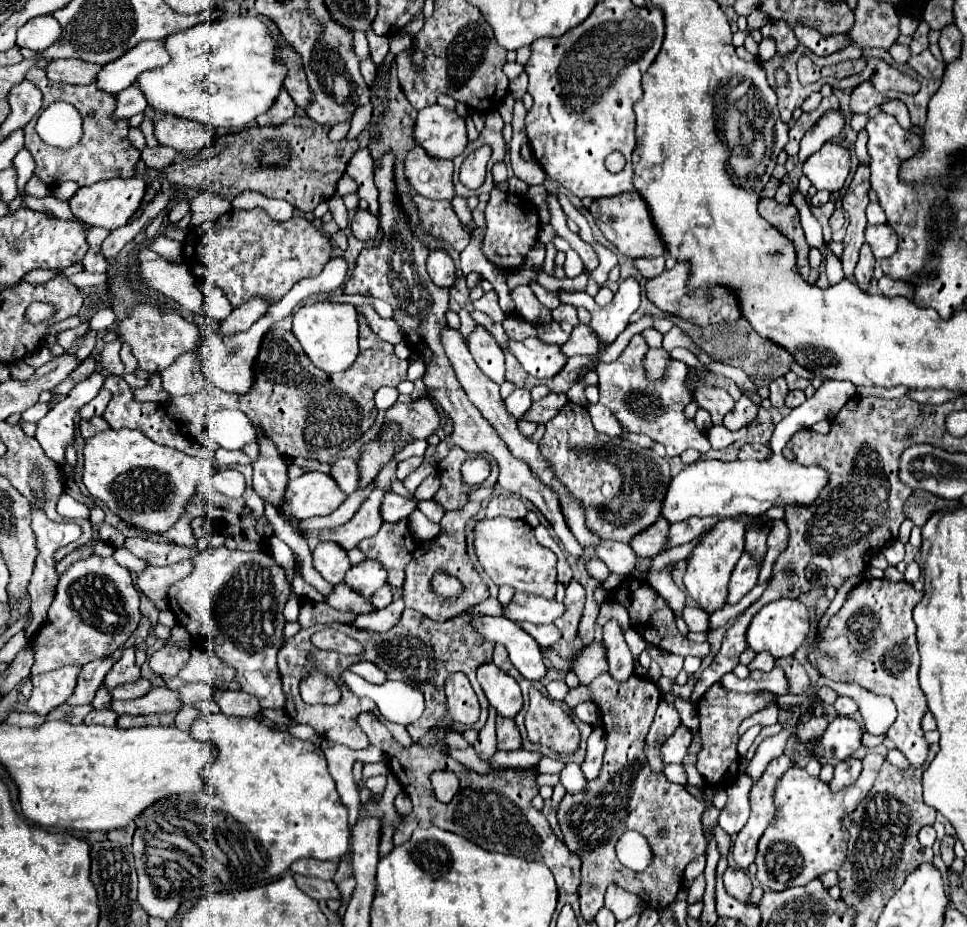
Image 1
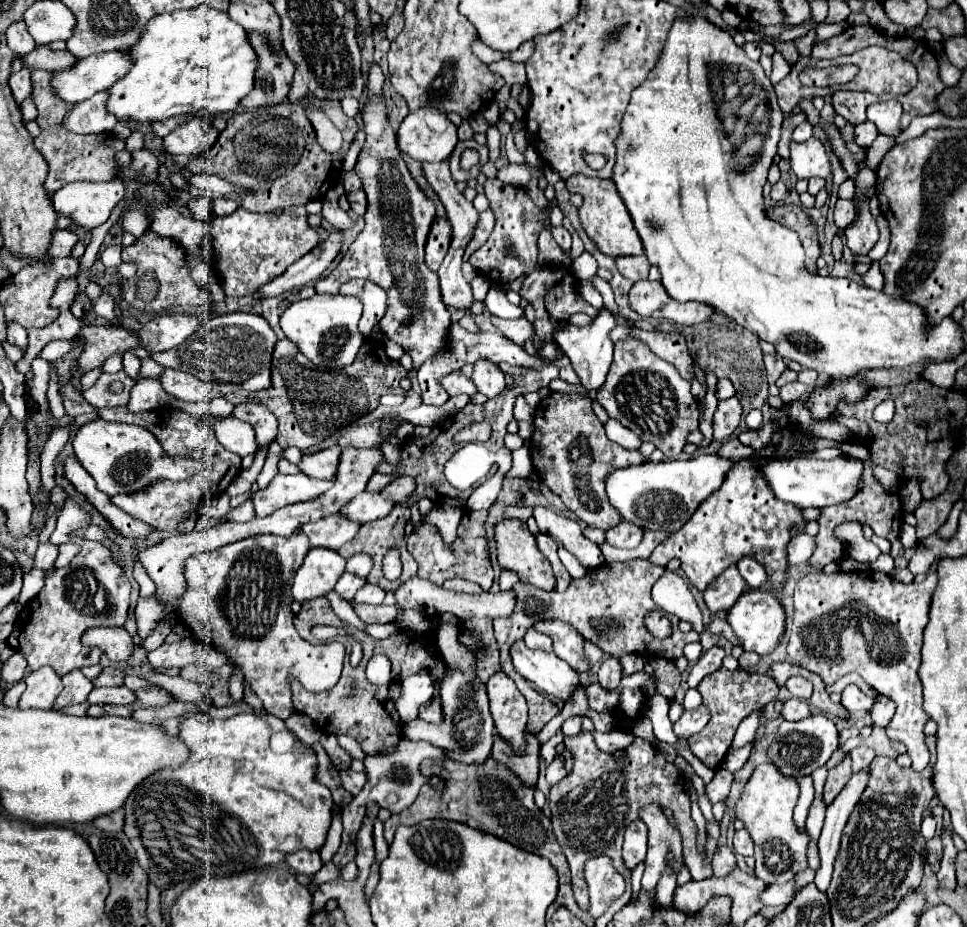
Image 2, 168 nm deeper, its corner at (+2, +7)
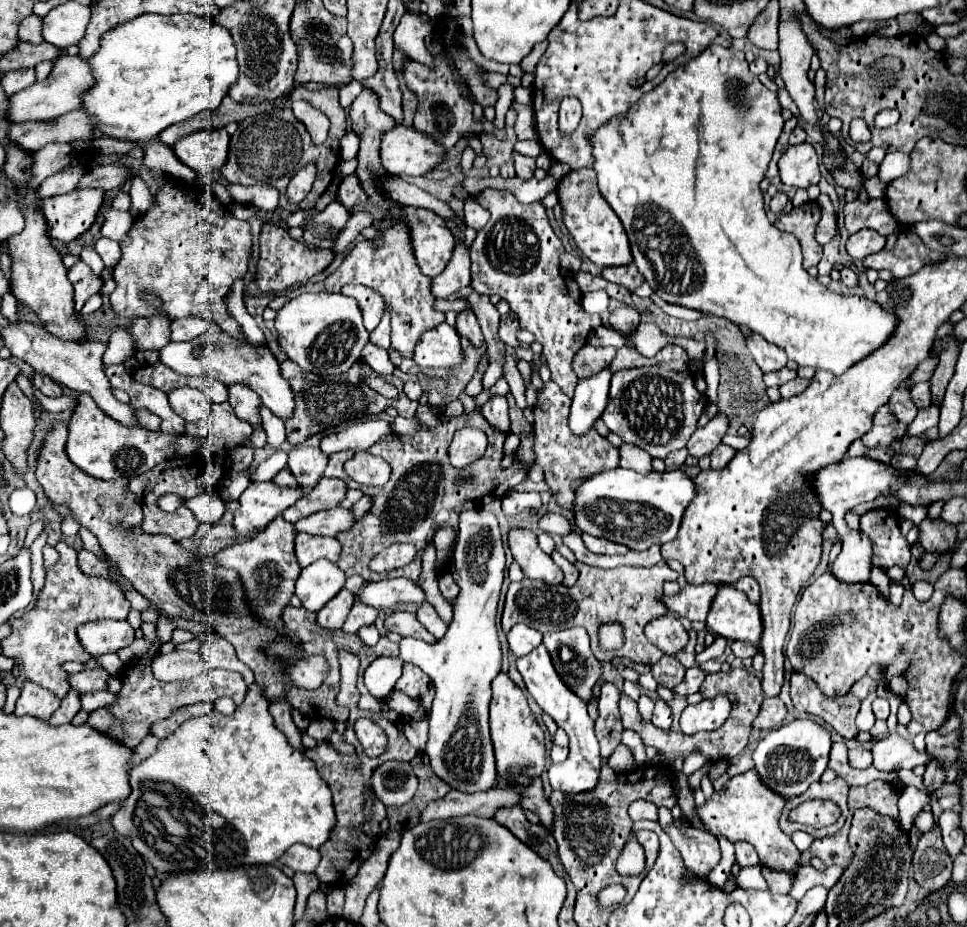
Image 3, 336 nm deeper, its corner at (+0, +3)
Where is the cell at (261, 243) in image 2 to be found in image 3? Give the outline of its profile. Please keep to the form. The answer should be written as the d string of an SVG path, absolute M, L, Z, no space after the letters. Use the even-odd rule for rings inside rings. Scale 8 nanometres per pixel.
M265 222L263 230L261 230L261 260L257 264L255 284L259 286L261 292L283 292L289 286L307 282L315 274L323 272L331 262L333 262L331 250L307 248L305 244L293 240L283 226L273 224L273 222Z

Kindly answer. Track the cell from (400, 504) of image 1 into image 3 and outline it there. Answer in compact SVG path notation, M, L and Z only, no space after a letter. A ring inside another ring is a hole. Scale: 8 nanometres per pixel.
M331 508L323 510L319 514L311 514L307 518L301 518L295 522L295 532L315 534L315 536L335 536L337 532L343 532L355 524L351 510L345 508Z

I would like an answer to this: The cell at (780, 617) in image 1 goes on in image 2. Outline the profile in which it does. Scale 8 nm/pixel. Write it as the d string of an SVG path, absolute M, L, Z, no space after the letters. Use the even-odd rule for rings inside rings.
M747 588L745 594L729 610L727 622L731 624L735 636L739 638L741 648L745 652L753 650L753 652L765 656L765 654L771 654L777 648L777 644L781 642L785 628L787 628L787 612L785 612L785 606L781 604L781 600L777 596L773 596L771 592Z

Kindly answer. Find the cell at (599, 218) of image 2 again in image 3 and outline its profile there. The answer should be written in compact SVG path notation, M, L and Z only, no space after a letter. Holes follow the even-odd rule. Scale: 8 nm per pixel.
M591 168L571 170L567 176L563 176L557 186L557 196L559 196L559 206L563 212L563 224L567 226L569 234L573 236L577 248L595 266L601 266L601 268L623 266L633 260L623 224L619 222L619 216L615 216L611 206L605 202L605 198L599 194L597 180L595 180L595 174Z

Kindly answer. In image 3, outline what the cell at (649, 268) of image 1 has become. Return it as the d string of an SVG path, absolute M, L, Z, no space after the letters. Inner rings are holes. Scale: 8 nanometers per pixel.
M631 262L631 264L625 264L625 266L613 266L613 268L603 268L601 270L601 276L613 284L621 284L625 286L627 290L635 290L637 286L641 286L645 282L645 278L639 274L637 266Z

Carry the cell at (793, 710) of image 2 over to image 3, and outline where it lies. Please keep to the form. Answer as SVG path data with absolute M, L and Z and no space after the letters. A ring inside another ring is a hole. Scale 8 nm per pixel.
M767 698L761 704L761 710L755 718L753 728L755 730L771 730L783 724L783 718L787 716L787 708L779 698Z

